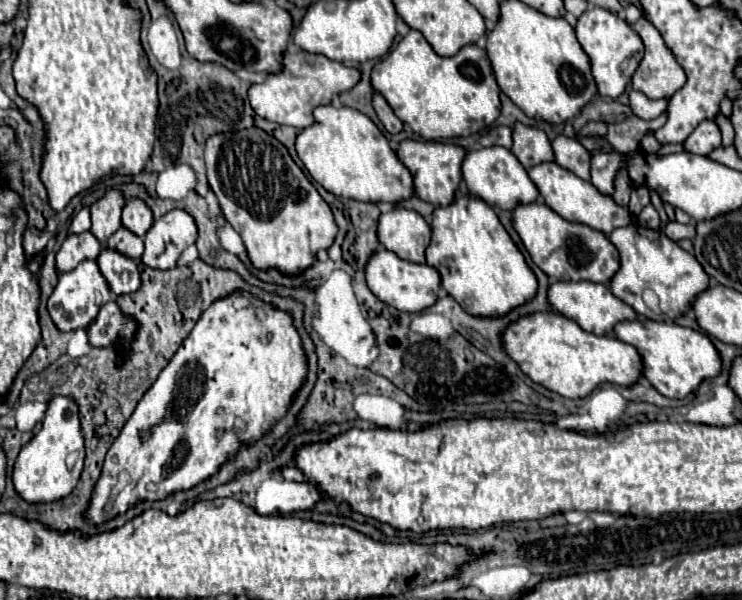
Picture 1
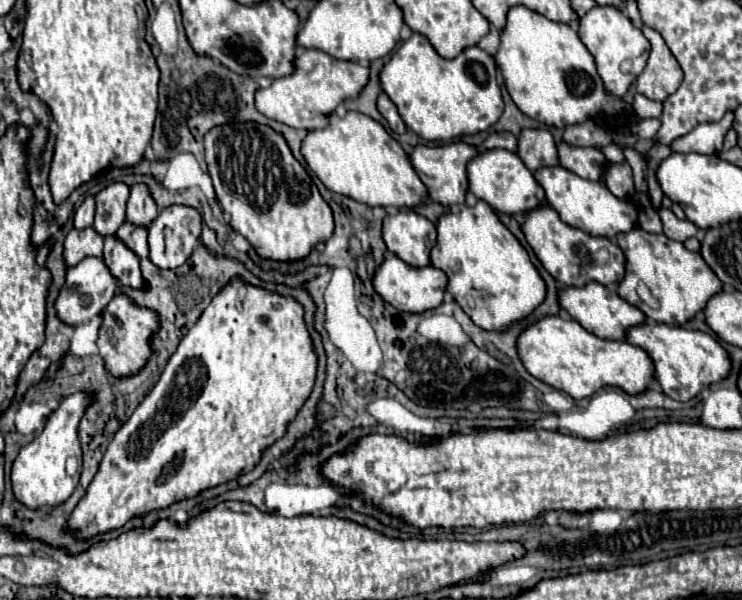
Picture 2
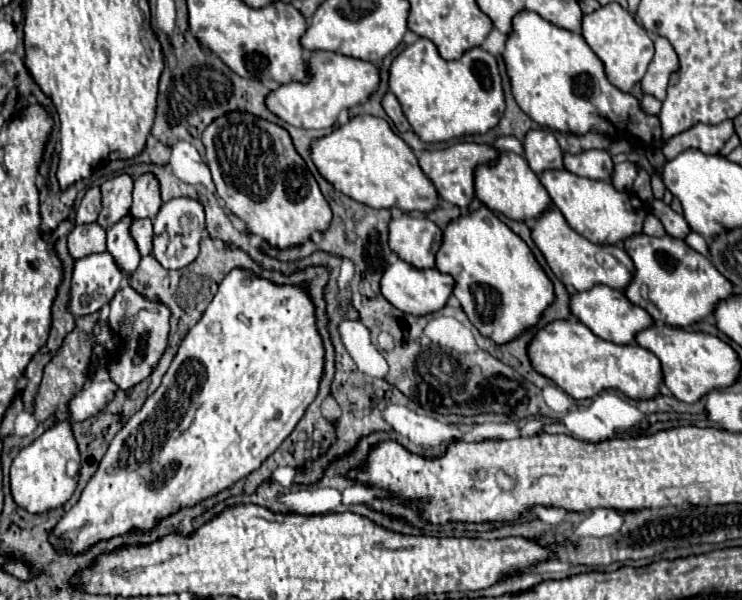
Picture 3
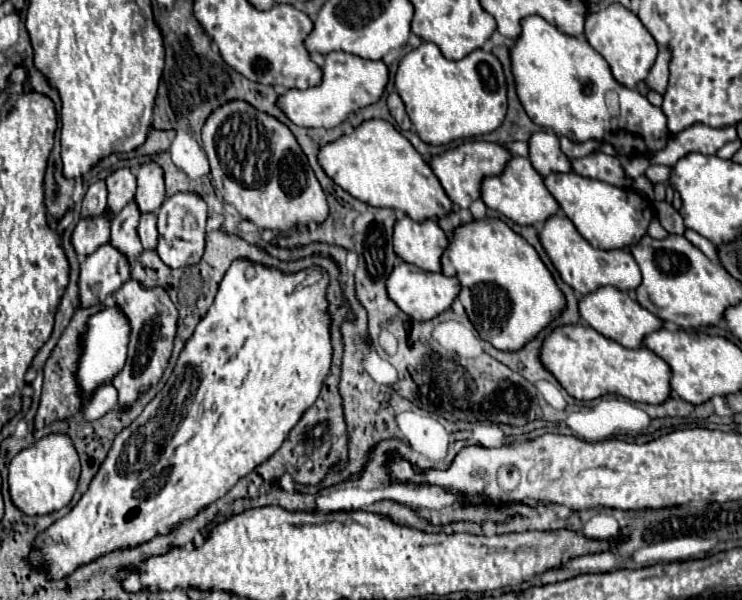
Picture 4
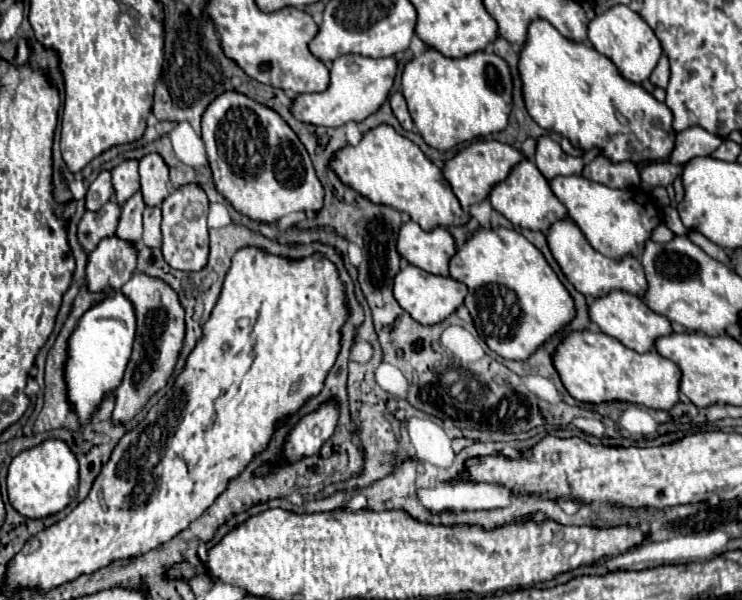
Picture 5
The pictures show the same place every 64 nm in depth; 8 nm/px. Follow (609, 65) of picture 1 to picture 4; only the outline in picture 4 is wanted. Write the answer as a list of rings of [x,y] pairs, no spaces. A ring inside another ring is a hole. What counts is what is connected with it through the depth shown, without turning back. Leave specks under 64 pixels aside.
[[[610,4],[608,8],[590,14],[586,18],[584,34],[588,44],[610,64],[614,80],[626,88],[634,88],[638,82],[646,78],[658,54],[656,40],[650,36],[644,24],[640,24],[638,16],[632,14],[628,8],[624,8],[622,4]]]

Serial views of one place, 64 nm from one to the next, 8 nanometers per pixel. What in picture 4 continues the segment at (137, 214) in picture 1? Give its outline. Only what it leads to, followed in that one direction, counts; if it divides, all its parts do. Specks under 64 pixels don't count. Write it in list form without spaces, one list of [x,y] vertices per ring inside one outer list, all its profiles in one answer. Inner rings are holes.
[[[150,162],[136,172],[136,204],[142,214],[156,212],[164,202],[164,178],[160,166]]]

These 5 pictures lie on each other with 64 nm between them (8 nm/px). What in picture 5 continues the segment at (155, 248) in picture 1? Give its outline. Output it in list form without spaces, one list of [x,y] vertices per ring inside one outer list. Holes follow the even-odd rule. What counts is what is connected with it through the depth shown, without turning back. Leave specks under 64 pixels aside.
[[[188,184],[188,188],[178,188],[162,202],[162,256],[176,270],[200,270],[208,258],[208,198],[202,188]]]

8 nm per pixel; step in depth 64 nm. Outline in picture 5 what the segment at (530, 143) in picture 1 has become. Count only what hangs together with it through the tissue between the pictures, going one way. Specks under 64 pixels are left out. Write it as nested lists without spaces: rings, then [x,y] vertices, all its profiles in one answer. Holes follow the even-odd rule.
[[[540,136],[536,142],[538,144],[536,144],[534,162],[546,180],[552,180],[558,174],[560,176],[580,174],[580,168],[601,152],[600,148],[594,147],[592,150],[588,150],[582,158],[572,158],[572,156],[564,154],[560,144],[556,140],[552,140],[550,136]]]

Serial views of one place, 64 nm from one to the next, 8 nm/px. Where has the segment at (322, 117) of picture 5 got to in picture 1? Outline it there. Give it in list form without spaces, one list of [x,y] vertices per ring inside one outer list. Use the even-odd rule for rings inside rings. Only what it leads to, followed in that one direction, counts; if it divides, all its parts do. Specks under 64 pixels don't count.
[[[284,52],[282,70],[278,74],[268,74],[266,82],[252,84],[248,88],[248,100],[252,110],[270,122],[286,124],[294,128],[306,128],[312,124],[312,108],[320,104],[330,104],[332,96],[352,88],[360,80],[360,72],[356,68],[348,68],[340,62],[328,60],[320,54],[310,52]]]

